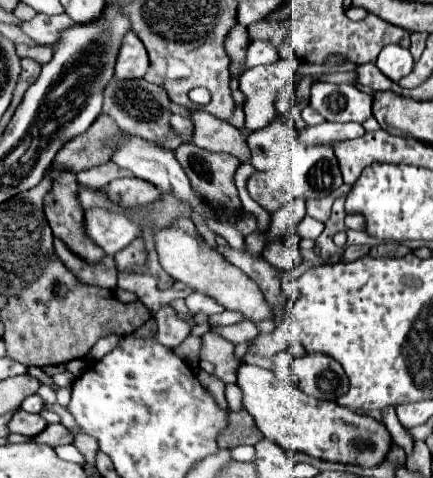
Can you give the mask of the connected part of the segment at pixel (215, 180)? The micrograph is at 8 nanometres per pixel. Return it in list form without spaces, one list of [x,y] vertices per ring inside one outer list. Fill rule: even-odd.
[[[182,144],[180,148],[174,150],[176,160],[180,162],[180,166],[184,168],[184,172],[188,174],[192,186],[208,200],[212,200],[214,204],[228,208],[228,210],[236,210],[242,208],[236,186],[234,186],[234,172],[240,166],[240,160],[236,160],[232,154],[224,154],[224,152],[208,152],[204,148],[198,148],[196,144]]]

